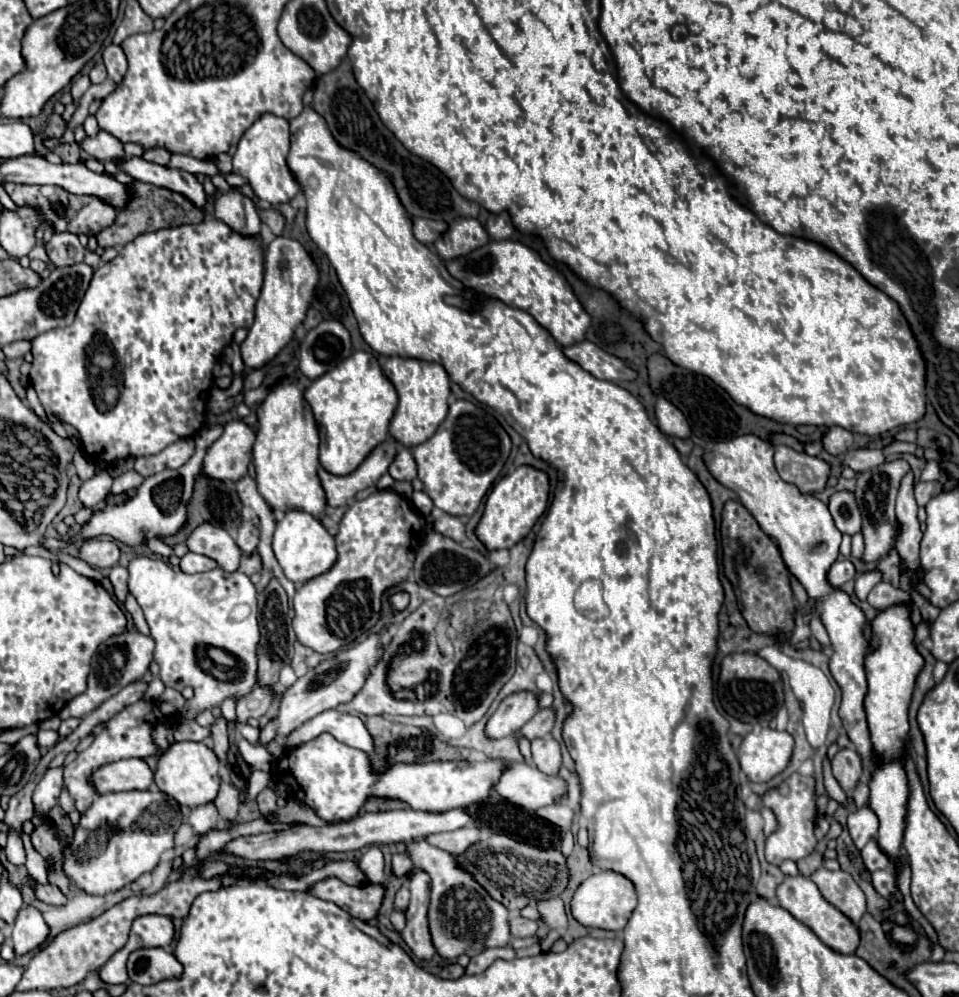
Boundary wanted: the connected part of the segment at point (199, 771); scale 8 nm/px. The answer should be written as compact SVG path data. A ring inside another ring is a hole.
M173 742L157 760L155 784L161 792L189 808L213 802L219 790L219 782L219 760L215 752L203 742Z

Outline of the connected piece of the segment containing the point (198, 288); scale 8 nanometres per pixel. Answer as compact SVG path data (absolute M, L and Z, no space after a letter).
M203 220L201 224L193 226L177 226L177 228L165 228L151 234L141 234L133 242L125 244L119 252L119 256L101 268L95 270L93 280L89 284L89 290L85 292L75 322L65 328L53 328L43 334L39 334L33 344L33 362L31 362L31 374L29 380L39 396L41 406L45 408L45 414L51 422L59 424L71 424L79 432L81 448L91 458L93 464L103 466L111 464L121 458L141 458L159 454L165 446L179 438L195 436L203 426L205 416L205 404L207 404L207 390L213 382L213 368L217 358L221 356L223 348L231 342L233 332L237 328L251 326L253 322L253 310L255 300L259 296L263 284L263 242L261 238L243 238L241 234L235 234L227 224L219 220Z

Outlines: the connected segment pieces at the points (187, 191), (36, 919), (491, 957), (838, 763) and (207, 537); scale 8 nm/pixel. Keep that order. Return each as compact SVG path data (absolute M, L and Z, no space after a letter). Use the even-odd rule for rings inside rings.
M133 158L129 162L123 162L121 170L141 182L149 182L159 188L175 190L177 194L183 194L187 200L191 200L197 208L203 208L207 204L207 194L203 190L203 184L189 172L151 164L151 162L145 162L143 158Z
M25 906L19 910L17 920L13 924L13 944L15 944L15 952L27 954L35 948L39 948L49 936L49 926L43 920L43 914L35 908L35 906Z
M503 946L503 948L487 948L481 954L473 956L469 966L465 968L467 974L481 974L483 970L487 970L495 960L513 960L515 958L515 950L511 946Z
M843 748L843 752L839 750L835 754L831 766L833 766L833 776L837 778L839 786L847 794L851 794L859 778L863 776L863 758L853 748Z
M201 524L187 538L187 546L195 554L213 558L225 572L237 572L243 552L239 544L223 530L211 524Z

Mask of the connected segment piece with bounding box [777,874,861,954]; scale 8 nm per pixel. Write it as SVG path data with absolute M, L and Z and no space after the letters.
M801 874L785 876L785 880L777 888L777 898L779 898L779 906L789 910L799 922L809 926L829 948L833 948L835 952L841 952L841 954L855 954L859 940L861 940L859 928L841 910L837 910L833 904L829 904L821 896L819 888L809 878L801 876Z

